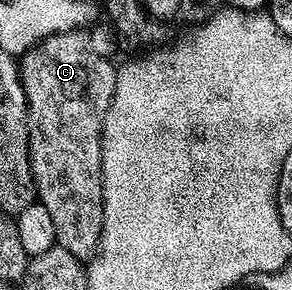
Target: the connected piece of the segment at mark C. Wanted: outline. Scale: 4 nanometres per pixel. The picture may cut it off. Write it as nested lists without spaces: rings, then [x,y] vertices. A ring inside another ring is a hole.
[[[80,30],[52,34],[19,55],[20,83],[28,101],[28,159],[36,196],[50,212],[59,246],[81,260],[95,255],[104,227],[100,133],[112,103],[117,67],[92,50]]]

